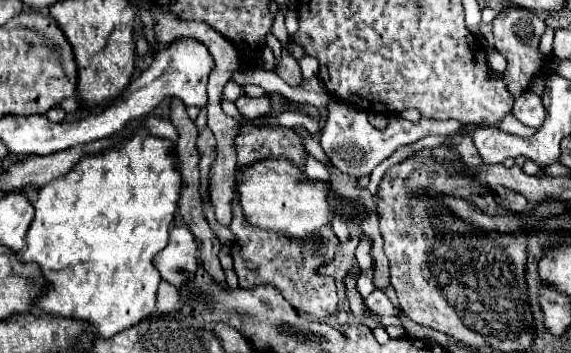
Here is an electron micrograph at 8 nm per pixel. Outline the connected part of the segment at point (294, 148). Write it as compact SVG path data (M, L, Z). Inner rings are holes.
M240 125L240 133L236 137L236 153L238 167L244 163L252 163L252 159L262 159L264 155L284 155L304 167L306 149L302 139L286 127L254 127Z

